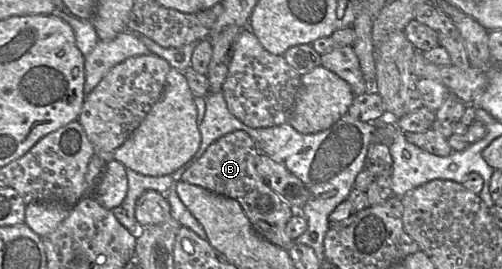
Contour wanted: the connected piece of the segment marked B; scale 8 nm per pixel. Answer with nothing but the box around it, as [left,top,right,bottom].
[181,130,298,252]

